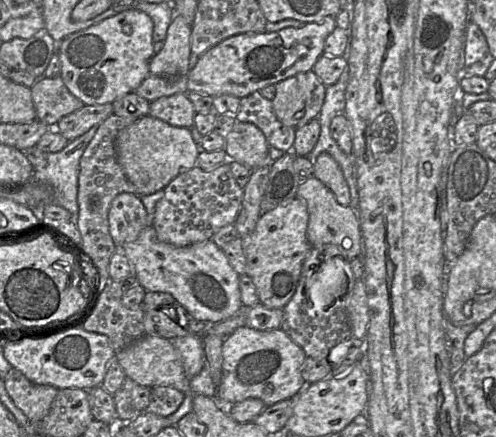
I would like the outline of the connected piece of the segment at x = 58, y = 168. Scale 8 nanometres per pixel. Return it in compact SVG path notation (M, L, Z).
M94 125L86 133L69 141L62 150L47 153L46 166L35 169L31 177L31 179L49 183L54 188L52 203L67 209L74 221L78 215L79 162L97 128L98 125Z

